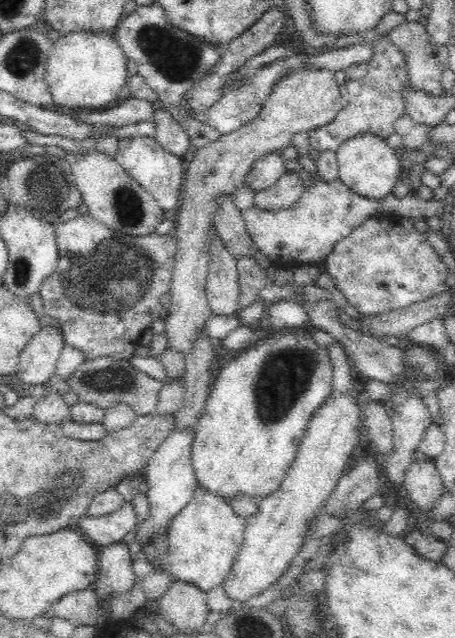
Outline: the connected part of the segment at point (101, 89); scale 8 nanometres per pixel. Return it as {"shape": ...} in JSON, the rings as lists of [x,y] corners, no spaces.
{"shape":[[[80,31],[60,37],[49,51],[44,77],[53,99],[53,108],[67,113],[113,107],[128,81],[126,60],[120,44],[110,35]]]}

